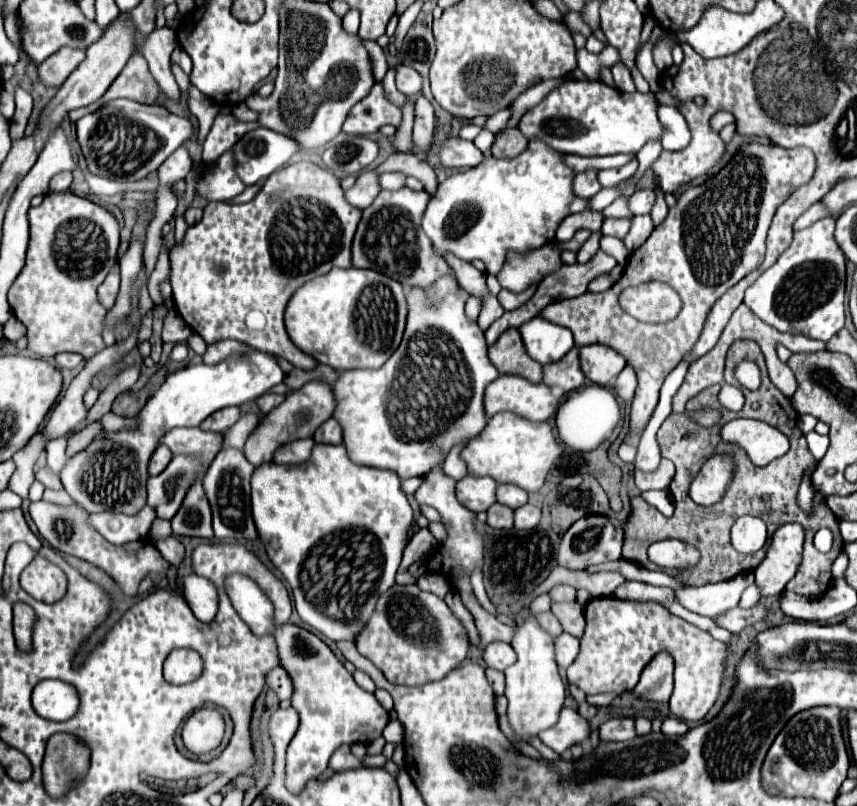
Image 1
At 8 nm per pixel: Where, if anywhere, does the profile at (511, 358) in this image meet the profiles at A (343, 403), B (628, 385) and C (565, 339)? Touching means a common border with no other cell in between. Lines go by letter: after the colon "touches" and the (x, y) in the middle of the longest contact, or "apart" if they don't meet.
A: touches (491, 362)
B: apart
C: touches (526, 349)

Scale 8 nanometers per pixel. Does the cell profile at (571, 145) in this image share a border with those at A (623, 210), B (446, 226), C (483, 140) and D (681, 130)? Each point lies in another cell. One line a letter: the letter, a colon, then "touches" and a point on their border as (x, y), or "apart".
A: apart
B: touches (547, 143)
C: apart
D: touches (661, 122)

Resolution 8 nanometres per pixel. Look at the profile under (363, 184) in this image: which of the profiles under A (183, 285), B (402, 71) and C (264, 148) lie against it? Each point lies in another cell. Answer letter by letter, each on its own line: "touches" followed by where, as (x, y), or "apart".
A: touches (349, 201)
B: apart
C: apart

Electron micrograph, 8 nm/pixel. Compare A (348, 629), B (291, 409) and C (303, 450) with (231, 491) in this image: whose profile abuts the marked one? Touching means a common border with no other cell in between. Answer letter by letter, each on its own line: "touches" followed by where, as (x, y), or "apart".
A: touches (249, 504)
B: touches (248, 460)
C: apart

